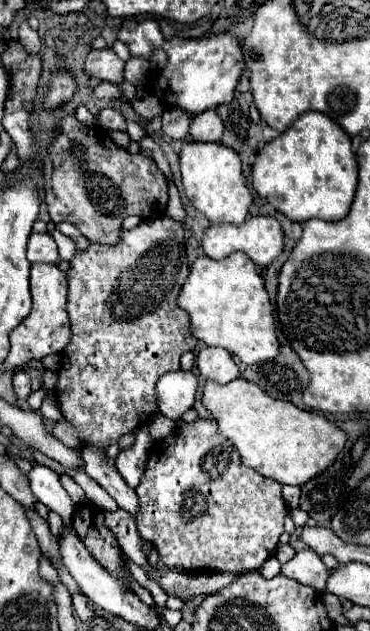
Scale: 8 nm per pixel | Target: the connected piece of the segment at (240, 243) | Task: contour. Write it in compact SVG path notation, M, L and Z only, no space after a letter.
M270 215L252 217L244 225L210 225L204 231L200 245L210 259L222 259L222 257L228 257L234 251L242 251L260 267L270 265L282 253L282 247L284 247L282 245L282 227L280 227L278 219L270 217Z

